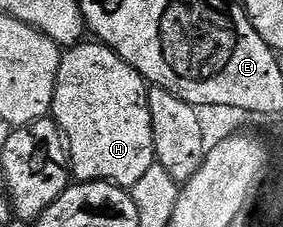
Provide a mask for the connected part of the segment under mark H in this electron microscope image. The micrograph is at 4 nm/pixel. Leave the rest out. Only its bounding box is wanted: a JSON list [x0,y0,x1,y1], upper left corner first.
[51,41,157,189]

